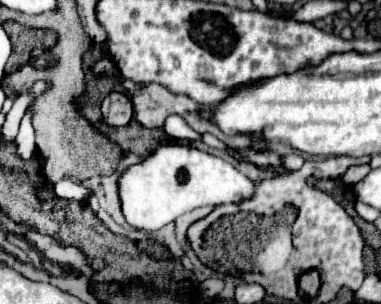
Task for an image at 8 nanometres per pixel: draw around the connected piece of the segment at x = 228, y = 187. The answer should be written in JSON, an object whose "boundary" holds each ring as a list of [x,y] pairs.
{"boundary":[[[159,144],[155,150],[143,158],[143,162],[137,162],[123,170],[123,174],[117,180],[119,188],[119,200],[121,210],[129,226],[145,232],[155,232],[163,228],[165,224],[171,224],[175,218],[179,218],[185,212],[191,212],[201,206],[217,206],[225,202],[241,202],[243,198],[253,196],[253,182],[243,176],[235,166],[225,162],[219,156],[211,156],[203,150],[197,150],[193,146],[183,144]]]}

